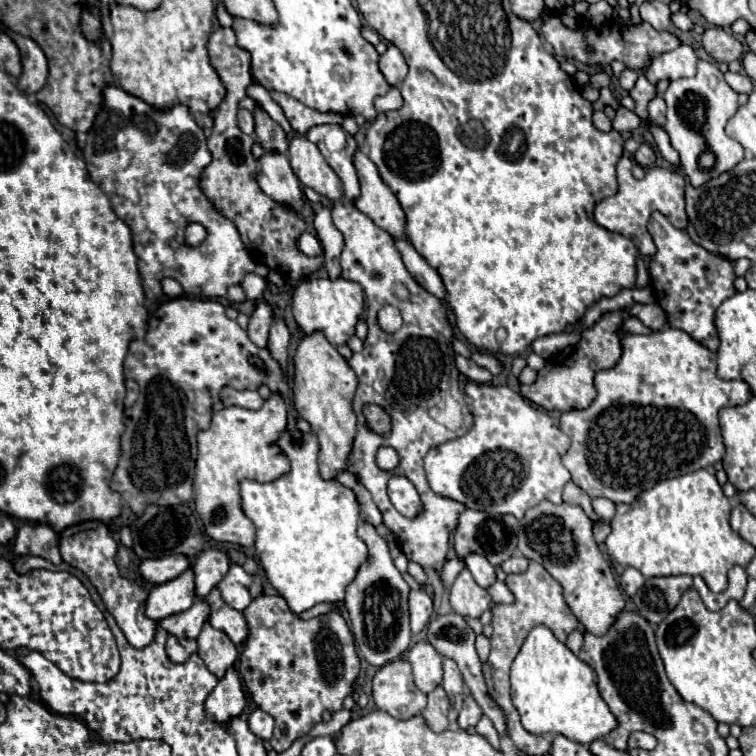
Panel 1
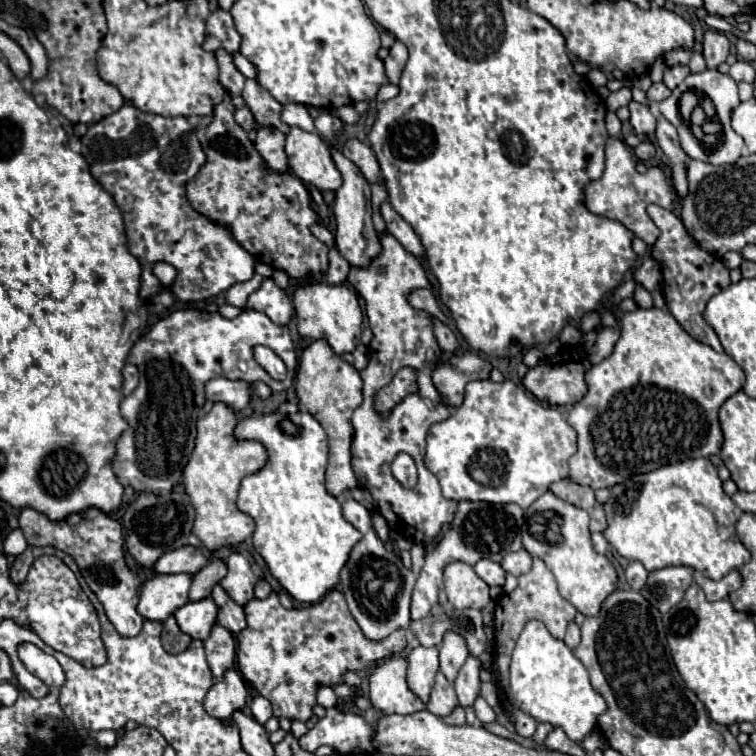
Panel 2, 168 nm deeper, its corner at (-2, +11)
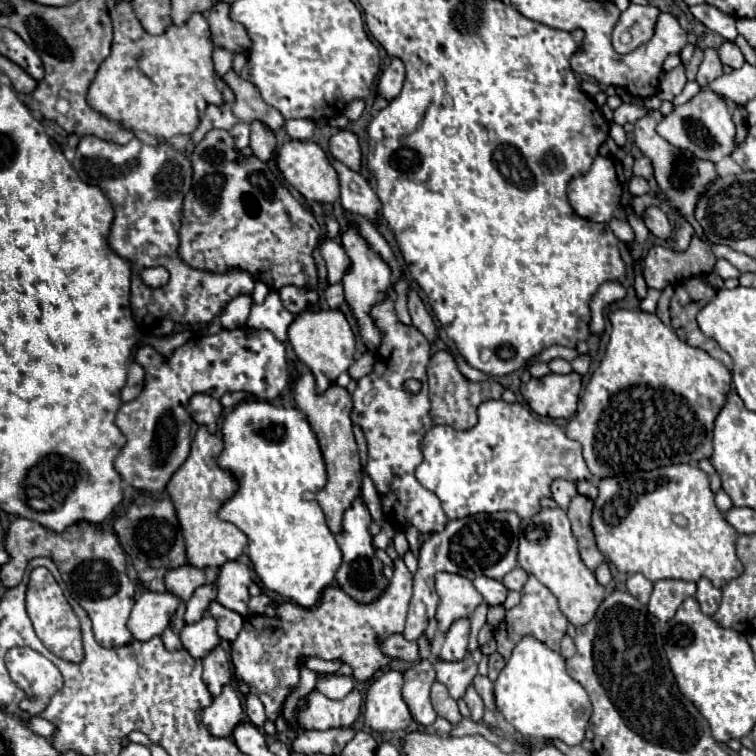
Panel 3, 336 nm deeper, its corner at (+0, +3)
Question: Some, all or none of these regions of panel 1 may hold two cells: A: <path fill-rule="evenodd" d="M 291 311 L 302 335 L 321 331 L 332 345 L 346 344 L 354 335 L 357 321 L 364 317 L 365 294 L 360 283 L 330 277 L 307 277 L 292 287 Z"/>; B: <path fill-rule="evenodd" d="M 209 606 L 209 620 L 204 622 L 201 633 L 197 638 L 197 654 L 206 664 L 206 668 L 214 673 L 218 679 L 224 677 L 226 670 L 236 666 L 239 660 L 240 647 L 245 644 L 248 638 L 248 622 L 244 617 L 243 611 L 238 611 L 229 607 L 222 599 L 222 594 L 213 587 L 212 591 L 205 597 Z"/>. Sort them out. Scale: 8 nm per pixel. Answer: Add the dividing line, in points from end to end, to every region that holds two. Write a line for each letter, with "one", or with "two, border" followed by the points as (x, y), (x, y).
A: one
B: two, border (209, 620), (213, 626), (221, 630), (238, 648)

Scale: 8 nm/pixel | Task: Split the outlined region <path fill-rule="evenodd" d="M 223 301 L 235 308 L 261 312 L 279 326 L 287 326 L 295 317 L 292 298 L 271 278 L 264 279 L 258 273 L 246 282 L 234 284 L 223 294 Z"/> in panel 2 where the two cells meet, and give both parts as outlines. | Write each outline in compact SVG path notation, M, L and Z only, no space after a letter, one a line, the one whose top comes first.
M255 273L250 280L234 284L223 294L223 301L225 304L230 304L230 306L234 306L235 308L245 309L247 307L248 295L258 290L263 281L264 278L260 274Z
M271 278L264 279L260 288L248 295L246 308L261 312L279 326L287 326L295 317L292 298L288 297L285 290L279 288Z

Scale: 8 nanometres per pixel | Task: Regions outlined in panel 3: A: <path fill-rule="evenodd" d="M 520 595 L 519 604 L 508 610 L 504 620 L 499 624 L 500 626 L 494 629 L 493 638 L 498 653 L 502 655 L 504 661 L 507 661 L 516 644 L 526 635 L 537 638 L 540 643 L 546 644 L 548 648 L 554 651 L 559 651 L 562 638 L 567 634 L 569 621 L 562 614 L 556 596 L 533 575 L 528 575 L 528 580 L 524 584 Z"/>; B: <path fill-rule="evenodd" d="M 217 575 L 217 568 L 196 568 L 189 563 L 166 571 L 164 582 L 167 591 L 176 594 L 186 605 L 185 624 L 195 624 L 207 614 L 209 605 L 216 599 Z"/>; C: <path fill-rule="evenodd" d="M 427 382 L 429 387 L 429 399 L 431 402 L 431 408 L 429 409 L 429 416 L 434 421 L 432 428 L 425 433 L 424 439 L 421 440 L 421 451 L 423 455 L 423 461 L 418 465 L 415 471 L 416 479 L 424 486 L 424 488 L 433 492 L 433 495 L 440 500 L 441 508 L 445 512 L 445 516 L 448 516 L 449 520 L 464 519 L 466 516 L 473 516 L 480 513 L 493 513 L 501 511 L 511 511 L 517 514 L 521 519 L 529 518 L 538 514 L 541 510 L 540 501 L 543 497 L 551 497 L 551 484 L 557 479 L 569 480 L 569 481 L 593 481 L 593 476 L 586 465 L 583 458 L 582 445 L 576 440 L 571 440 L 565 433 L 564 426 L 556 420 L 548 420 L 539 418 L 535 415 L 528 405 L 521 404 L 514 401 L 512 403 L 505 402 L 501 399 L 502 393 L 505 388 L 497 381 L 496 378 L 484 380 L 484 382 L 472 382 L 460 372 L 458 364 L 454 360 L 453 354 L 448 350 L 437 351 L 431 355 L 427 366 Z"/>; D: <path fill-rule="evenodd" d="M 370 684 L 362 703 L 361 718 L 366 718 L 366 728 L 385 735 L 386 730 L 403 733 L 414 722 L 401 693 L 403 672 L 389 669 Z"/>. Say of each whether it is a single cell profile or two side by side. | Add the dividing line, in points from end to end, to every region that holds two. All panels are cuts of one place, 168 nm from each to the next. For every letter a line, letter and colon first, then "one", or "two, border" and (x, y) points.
A: one
B: two, border (214, 583), (210, 582), (200, 585), (185, 603)
C: two, border (500, 399), (486, 399), (476, 409), (475, 424), (467, 429), (434, 425)
D: one

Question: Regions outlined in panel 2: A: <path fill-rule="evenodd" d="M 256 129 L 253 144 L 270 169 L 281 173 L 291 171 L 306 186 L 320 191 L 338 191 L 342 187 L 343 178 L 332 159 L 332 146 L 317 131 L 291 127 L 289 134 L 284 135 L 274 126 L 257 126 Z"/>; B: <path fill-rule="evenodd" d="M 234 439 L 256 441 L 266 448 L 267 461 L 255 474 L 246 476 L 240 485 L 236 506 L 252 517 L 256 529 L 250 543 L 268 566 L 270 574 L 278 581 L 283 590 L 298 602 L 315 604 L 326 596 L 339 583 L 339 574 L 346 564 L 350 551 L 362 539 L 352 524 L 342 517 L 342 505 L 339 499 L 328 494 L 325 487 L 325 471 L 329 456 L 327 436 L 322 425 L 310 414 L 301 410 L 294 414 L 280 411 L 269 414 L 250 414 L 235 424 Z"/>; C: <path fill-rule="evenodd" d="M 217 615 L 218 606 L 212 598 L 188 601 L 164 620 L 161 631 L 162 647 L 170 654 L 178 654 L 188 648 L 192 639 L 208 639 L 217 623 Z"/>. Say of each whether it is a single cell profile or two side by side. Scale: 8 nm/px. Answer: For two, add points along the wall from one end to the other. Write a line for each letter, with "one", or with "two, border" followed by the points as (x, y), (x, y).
A: two, border (286, 135), (284, 152), (289, 170)
B: one
C: two, border (173, 614), (177, 625), (193, 638)

